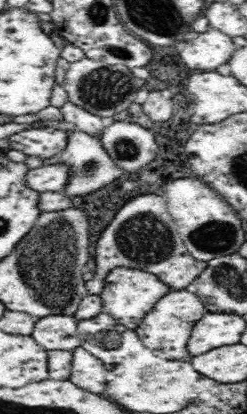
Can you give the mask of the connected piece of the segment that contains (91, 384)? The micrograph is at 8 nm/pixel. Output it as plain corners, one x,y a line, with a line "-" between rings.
82,345
72,351
73,369
68,380
77,387
91,393
103,393
105,389
105,375
109,369
100,359
89,353

